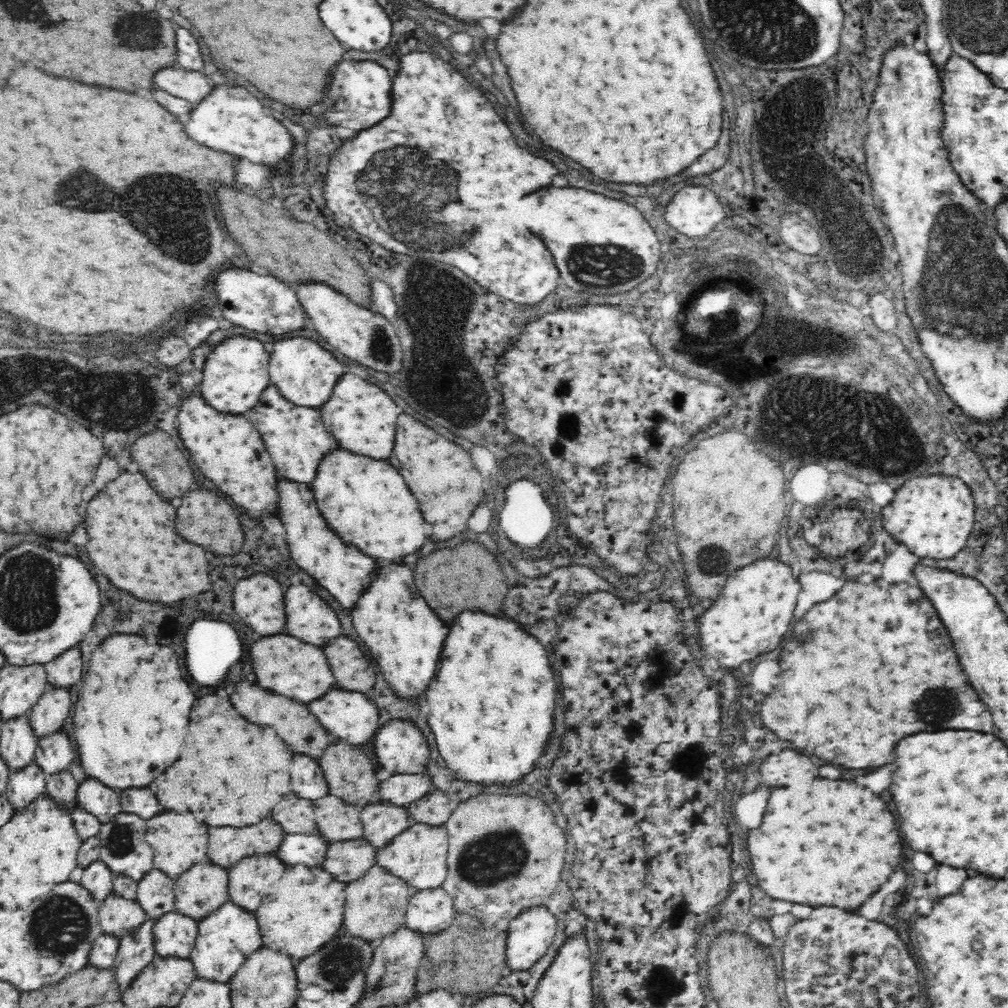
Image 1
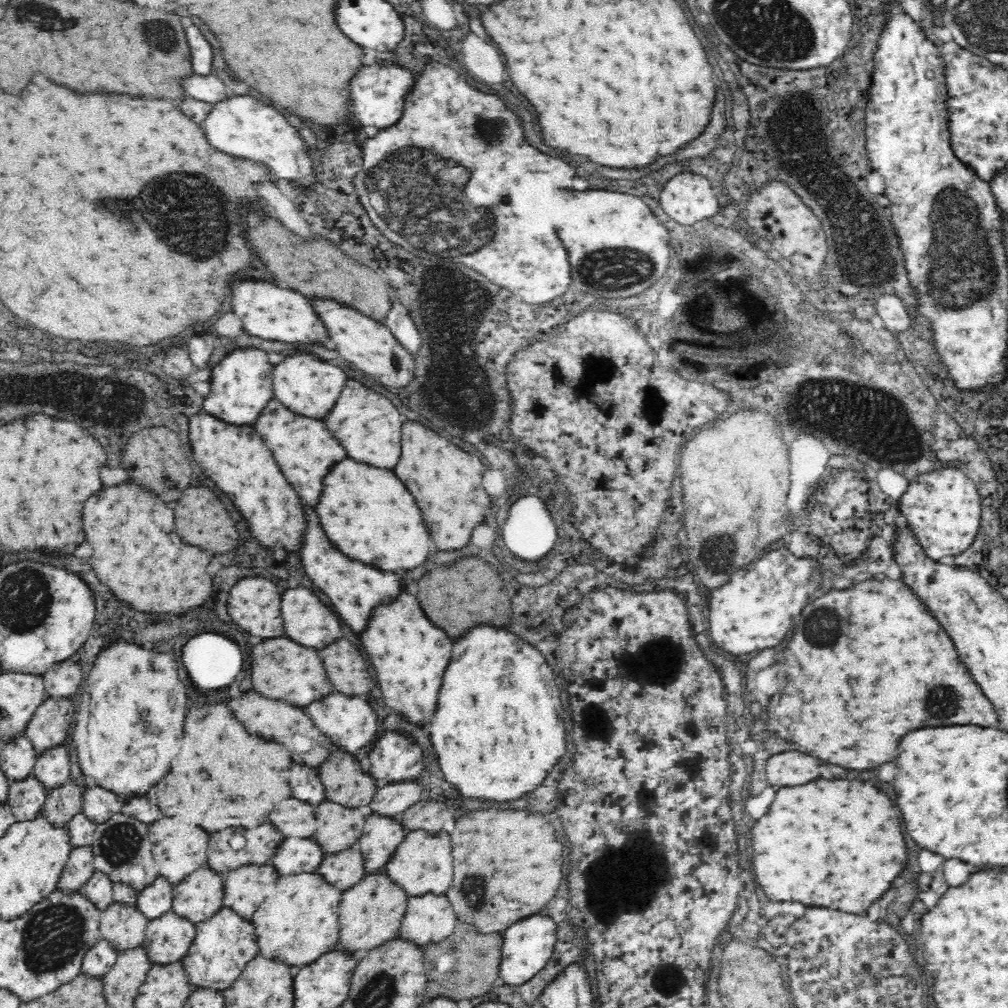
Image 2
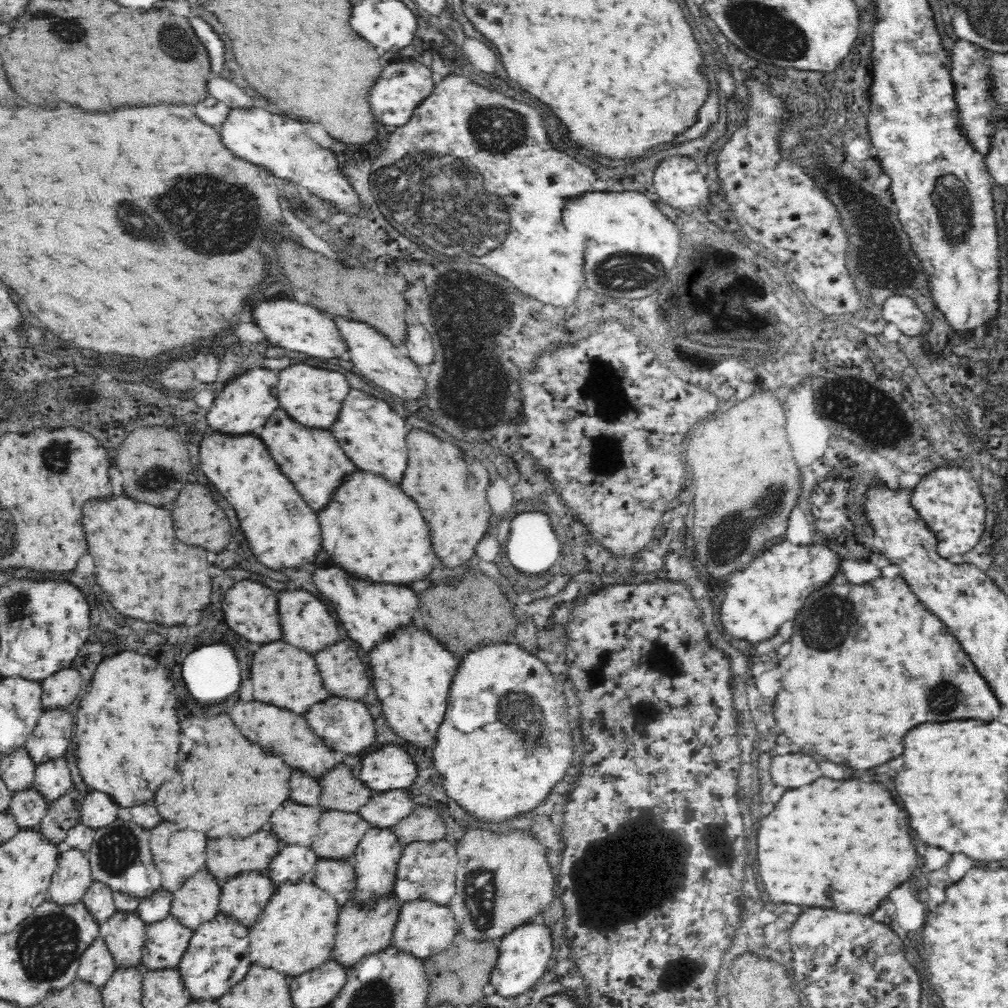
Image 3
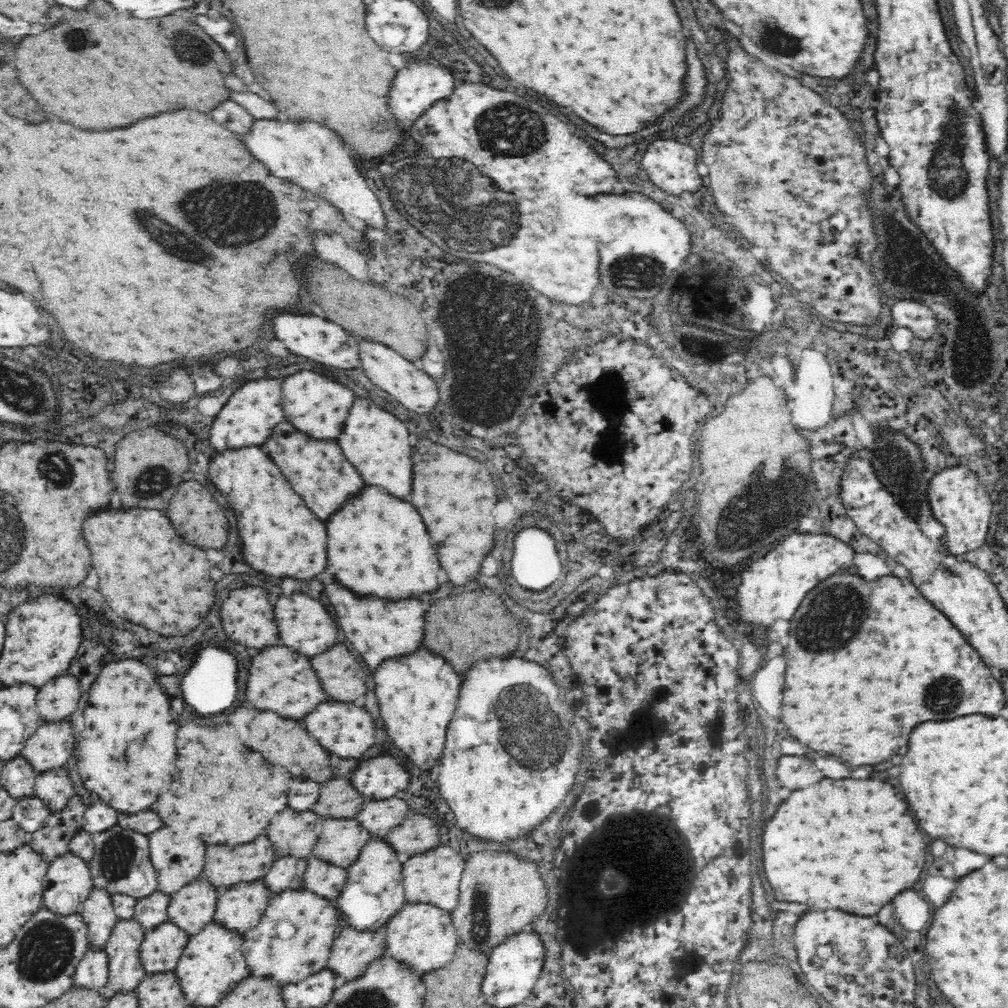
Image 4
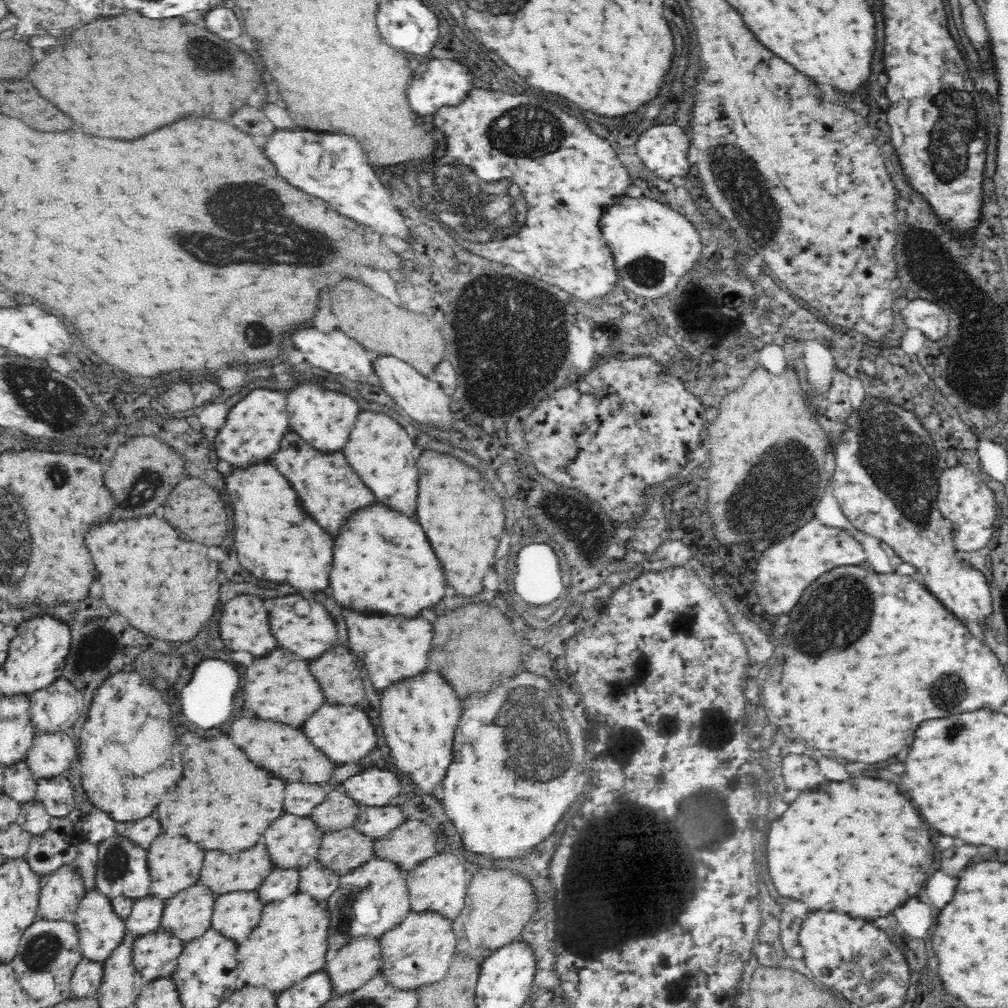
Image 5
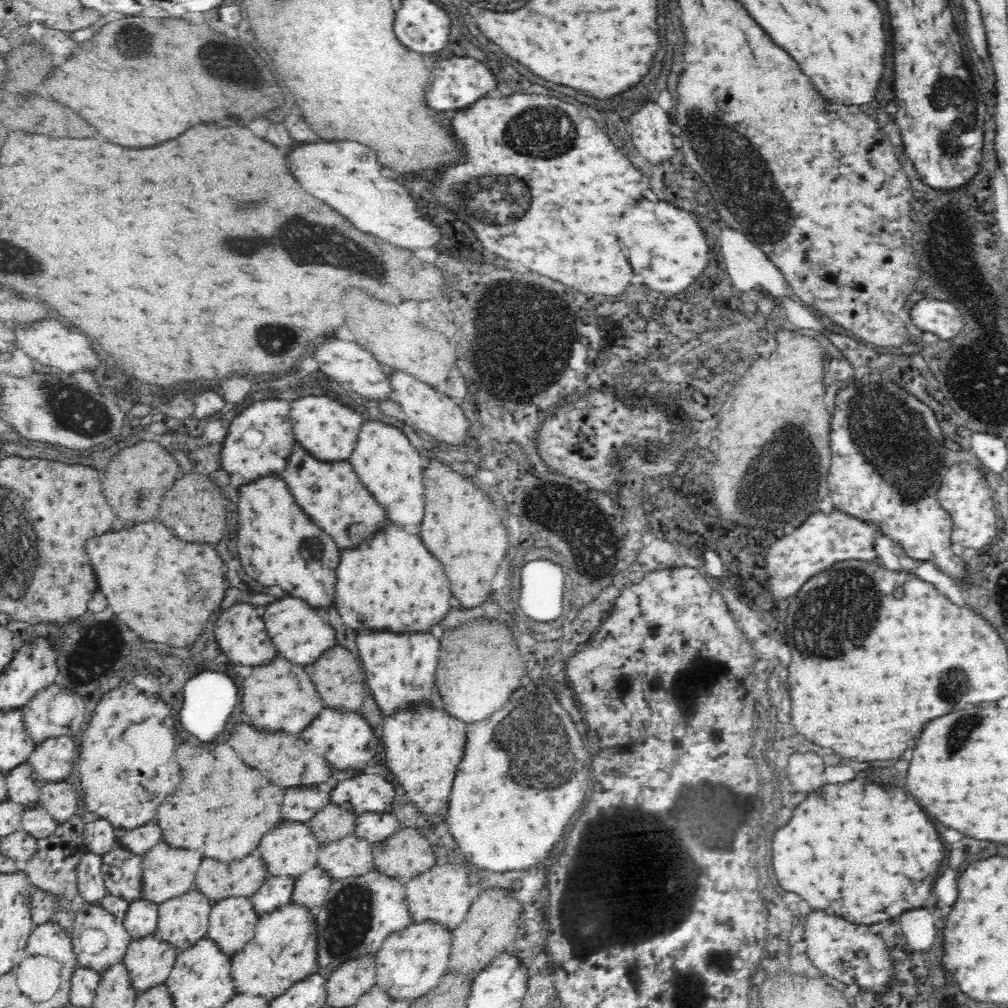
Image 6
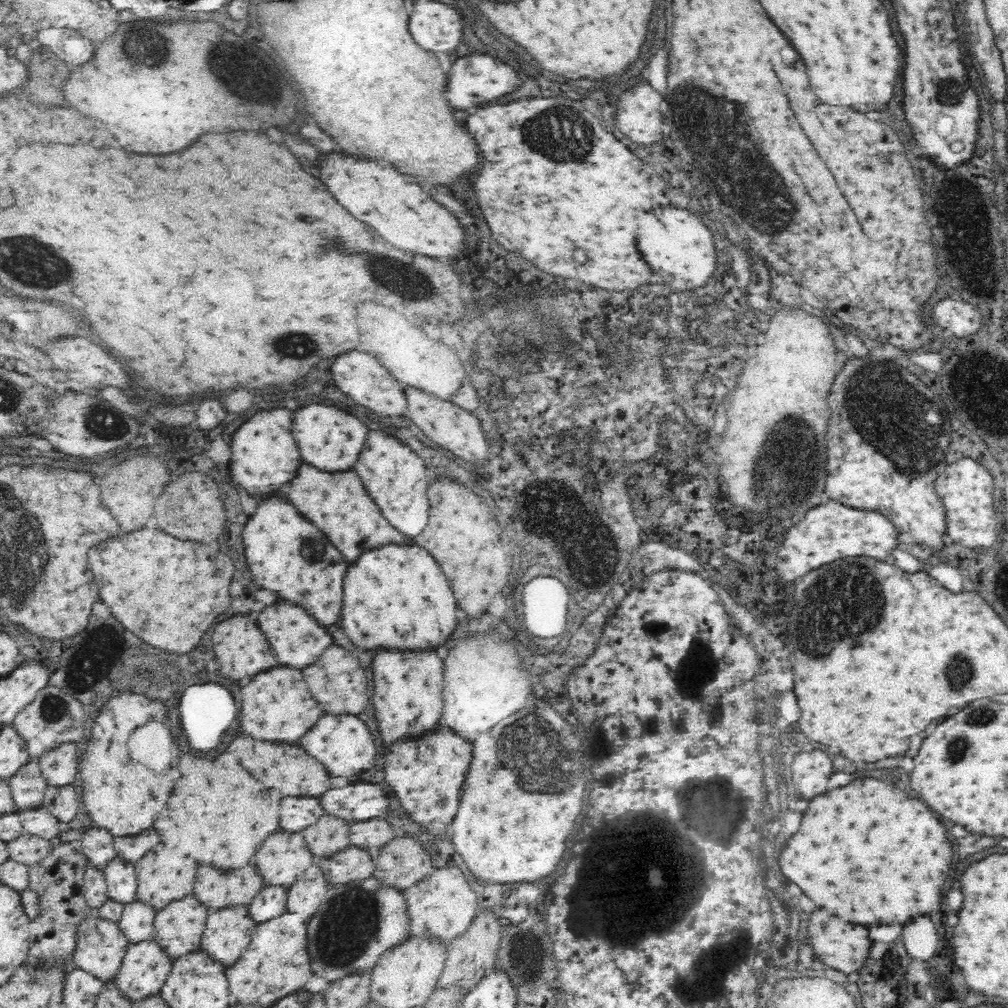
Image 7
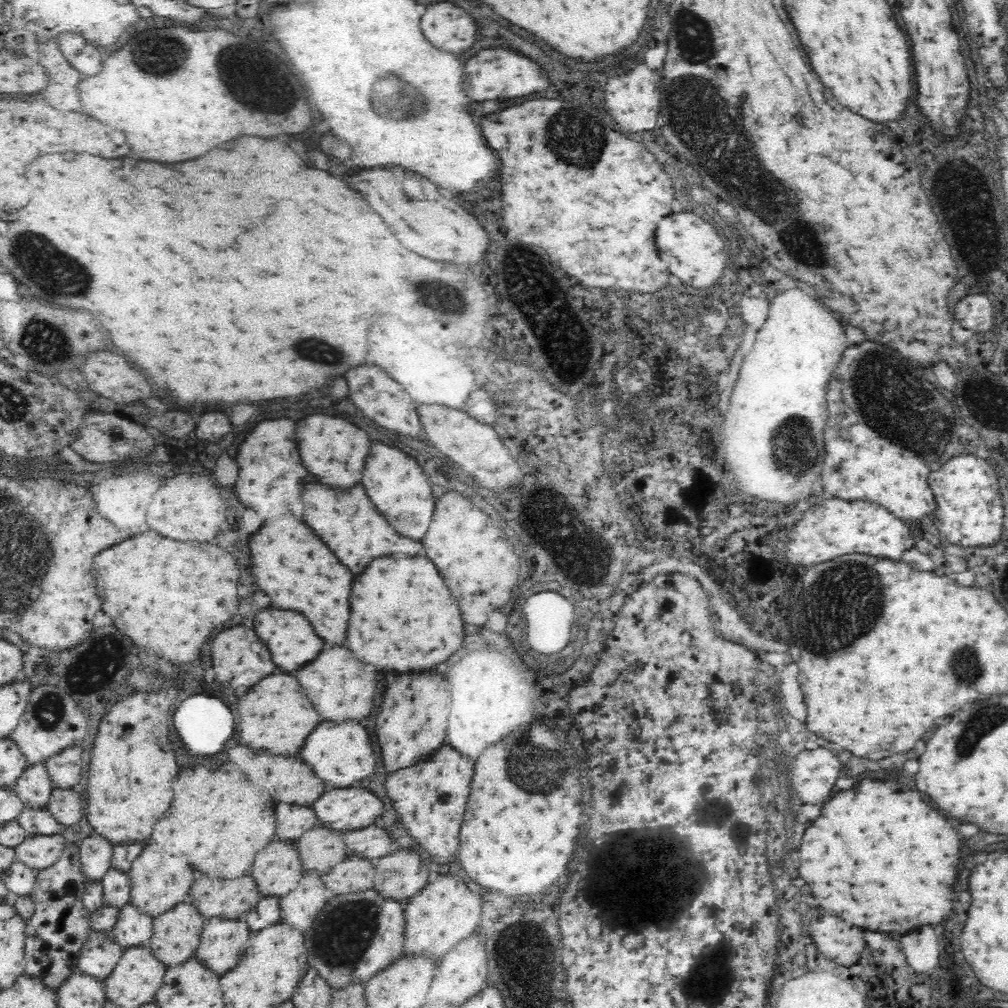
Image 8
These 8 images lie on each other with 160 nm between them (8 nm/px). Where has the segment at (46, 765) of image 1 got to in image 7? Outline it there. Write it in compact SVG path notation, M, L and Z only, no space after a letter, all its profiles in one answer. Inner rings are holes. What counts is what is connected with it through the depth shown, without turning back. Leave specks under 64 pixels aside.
M48 785L42 808L52 813L60 822L70 822L78 814L80 798L72 785Z

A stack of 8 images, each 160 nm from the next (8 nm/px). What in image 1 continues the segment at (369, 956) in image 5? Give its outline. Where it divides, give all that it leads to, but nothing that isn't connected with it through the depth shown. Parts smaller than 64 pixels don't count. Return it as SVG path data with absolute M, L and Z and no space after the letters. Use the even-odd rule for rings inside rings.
M371 866L364 878L348 884L346 888L346 914L344 914L344 932L353 938L360 938L371 944L379 939L395 934L404 926L405 912L412 888L407 882L394 876L387 869Z

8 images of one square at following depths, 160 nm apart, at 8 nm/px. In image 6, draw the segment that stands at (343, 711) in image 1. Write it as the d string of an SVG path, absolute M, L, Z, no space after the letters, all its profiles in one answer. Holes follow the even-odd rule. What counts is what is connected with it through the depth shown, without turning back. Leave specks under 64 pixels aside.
M326 708L300 736L314 752L328 760L334 770L362 770L368 766L378 748L378 738L374 736L372 726L356 712L336 712Z

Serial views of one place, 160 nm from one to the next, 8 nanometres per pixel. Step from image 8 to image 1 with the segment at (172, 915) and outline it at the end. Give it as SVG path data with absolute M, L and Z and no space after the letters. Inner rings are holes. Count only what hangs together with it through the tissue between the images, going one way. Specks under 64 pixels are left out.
M196 864L174 880L175 908L197 921L228 902L228 874L216 864Z

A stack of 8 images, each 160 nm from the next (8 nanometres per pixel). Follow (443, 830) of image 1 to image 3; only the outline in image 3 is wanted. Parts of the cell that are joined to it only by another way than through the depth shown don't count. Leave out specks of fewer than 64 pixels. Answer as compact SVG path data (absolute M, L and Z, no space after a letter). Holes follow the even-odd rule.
M445 839L436 842L416 841L403 847L402 856L396 872L395 898L400 904L417 900L428 900L447 906L454 898L458 872L458 855L456 844Z

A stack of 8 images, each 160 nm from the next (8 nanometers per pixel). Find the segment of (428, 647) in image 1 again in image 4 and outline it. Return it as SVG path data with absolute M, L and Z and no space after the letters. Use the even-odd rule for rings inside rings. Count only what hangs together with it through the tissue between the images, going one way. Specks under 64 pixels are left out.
M420 650L409 658L382 664L374 674L374 682L380 716L394 746L400 748L418 770L430 771L438 766L438 758L444 756L446 730L454 718L460 694L460 678L452 667L442 657L430 656Z

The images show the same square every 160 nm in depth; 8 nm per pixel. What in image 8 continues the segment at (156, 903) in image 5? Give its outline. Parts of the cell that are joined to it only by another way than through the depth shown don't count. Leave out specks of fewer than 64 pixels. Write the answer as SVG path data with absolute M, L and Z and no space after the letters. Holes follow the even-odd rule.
M130 903L119 909L116 922L110 930L114 943L123 947L145 946L152 934L153 918L140 912Z

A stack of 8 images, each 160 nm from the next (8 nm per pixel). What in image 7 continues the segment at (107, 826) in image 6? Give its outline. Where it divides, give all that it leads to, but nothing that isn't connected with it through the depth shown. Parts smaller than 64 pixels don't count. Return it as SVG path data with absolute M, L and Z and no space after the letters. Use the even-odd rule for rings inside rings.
M96 828L84 832L81 838L81 851L96 870L104 870L110 860L116 857L116 849L113 846L114 836L105 828Z

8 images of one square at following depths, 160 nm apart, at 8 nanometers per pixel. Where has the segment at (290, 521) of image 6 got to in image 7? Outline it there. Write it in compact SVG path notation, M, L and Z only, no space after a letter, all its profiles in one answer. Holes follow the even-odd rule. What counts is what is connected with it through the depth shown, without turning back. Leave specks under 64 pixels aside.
M274 496L264 510L260 508L260 512L266 514L252 516L244 528L246 558L254 582L258 588L272 590L278 600L288 600L290 604L308 610L308 614L322 628L336 626L342 616L344 578L348 574L348 564L326 540L326 536L282 498Z

